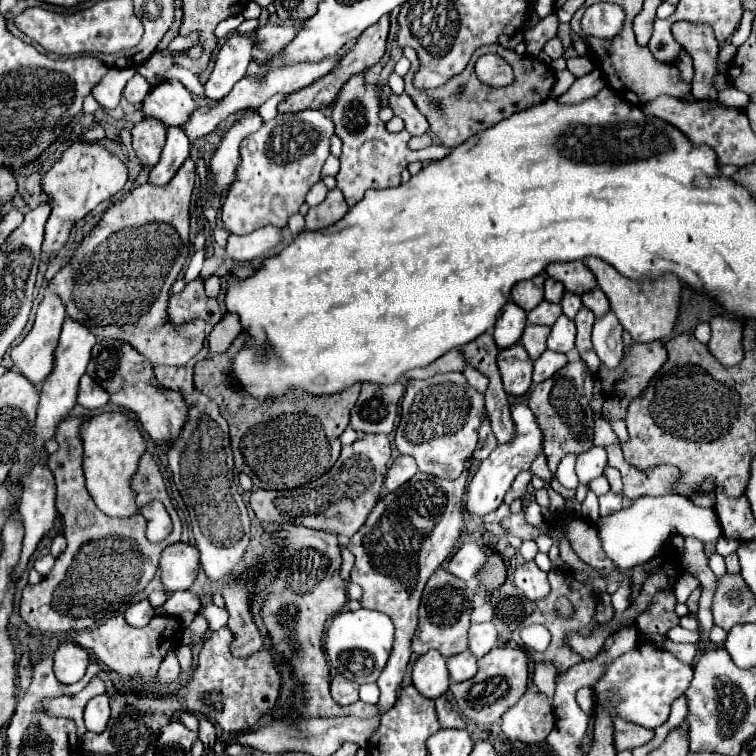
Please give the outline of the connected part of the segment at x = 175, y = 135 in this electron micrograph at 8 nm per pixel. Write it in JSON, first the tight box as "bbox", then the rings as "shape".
{"bbox":[149,127,189,185],"shape":[[[167,127],[167,143],[157,165],[151,167],[149,183],[167,185],[183,161],[189,157],[189,139],[183,127]]]}

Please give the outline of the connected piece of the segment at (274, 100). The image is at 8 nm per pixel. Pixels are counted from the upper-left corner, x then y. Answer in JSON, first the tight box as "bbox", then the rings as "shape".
{"bbox":[258,93,286,122],"shape":[[[277,93],[258,108],[260,116],[262,117],[264,122],[276,117],[276,115],[278,114],[277,106],[283,99],[285,99],[285,97],[286,95]]]}

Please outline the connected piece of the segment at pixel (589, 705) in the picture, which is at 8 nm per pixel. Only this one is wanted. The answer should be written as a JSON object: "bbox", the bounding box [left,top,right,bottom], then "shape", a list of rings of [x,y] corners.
{"bbox":[577,689,595,717],"shape":[[[581,689],[577,691],[577,703],[581,707],[583,713],[587,713],[589,717],[595,713],[595,693],[589,689]]]}

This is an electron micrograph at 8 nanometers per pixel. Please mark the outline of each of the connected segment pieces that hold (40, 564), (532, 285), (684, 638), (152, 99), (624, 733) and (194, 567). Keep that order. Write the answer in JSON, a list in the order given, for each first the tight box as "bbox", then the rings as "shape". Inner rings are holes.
[{"bbox":[34,554,55,577],"shape":[[[49,554],[47,556],[37,559],[34,563],[34,569],[39,572],[43,577],[47,576],[53,569],[55,558]]]},{"bbox":[511,275,543,311],"shape":[[[537,275],[533,279],[517,283],[511,291],[511,299],[525,311],[531,311],[533,307],[537,307],[537,303],[543,301],[543,281],[543,275]]]},{"bbox":[666,625,700,644],"shape":[[[677,625],[670,629],[666,636],[667,638],[676,643],[697,644],[700,639],[699,630],[696,630],[694,632],[689,631],[687,629],[682,628],[680,625]]]},{"bbox":[143,79,195,125],"shape":[[[177,79],[155,85],[143,101],[145,117],[155,117],[165,125],[183,125],[195,111],[191,91]]]},{"bbox":[615,717,655,751],"shape":[[[621,717],[615,719],[615,747],[617,747],[617,751],[641,747],[641,745],[649,743],[653,739],[653,735],[655,735],[653,729],[625,721]]]},{"bbox":[161,543,199,593],"shape":[[[173,543],[161,555],[161,581],[167,593],[185,591],[193,585],[199,571],[199,551],[187,543]]]}]

